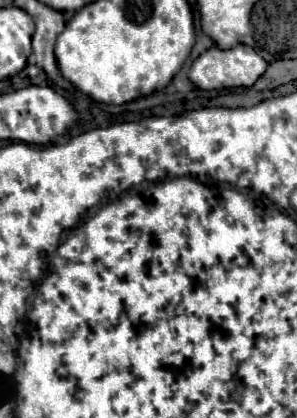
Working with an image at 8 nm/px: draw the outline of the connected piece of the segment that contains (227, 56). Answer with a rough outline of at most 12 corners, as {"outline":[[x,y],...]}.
{"outline":[[248,45],[212,47],[188,77],[206,91],[252,87],[268,63]]}

